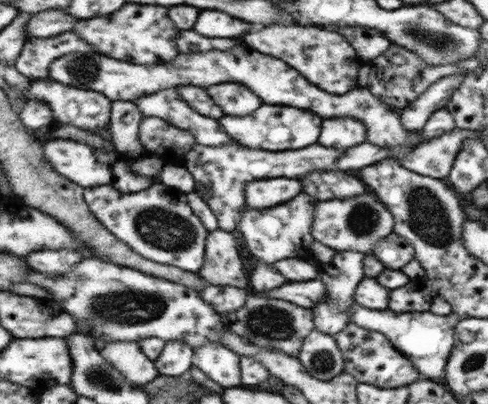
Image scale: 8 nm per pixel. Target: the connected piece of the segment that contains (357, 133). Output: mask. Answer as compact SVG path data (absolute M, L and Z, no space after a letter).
M323 118L321 138L319 142L323 146L333 146L333 148L351 148L355 144L363 143L367 140L367 127L363 121L349 118Z

